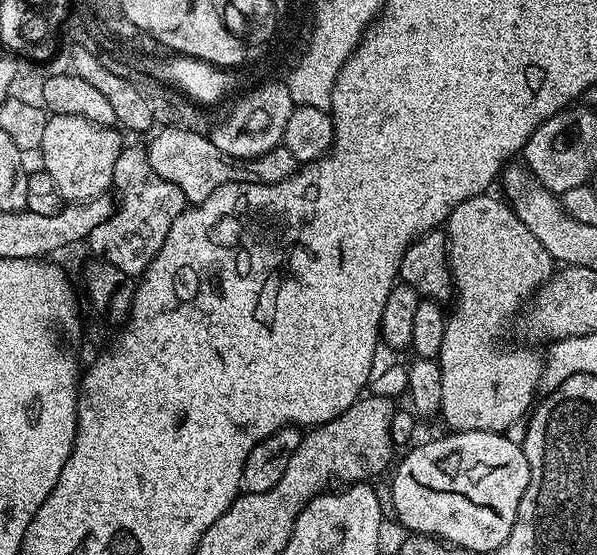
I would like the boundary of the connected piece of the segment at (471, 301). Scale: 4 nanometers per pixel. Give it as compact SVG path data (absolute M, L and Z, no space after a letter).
M493 194L472 196L447 217L443 231L449 249L449 270L453 274L455 301L453 312L448 313L443 330L443 346L439 363L443 402L439 413L445 419L446 429L454 432L500 432L504 434L512 424L524 421L538 399L543 356L529 348L509 348L505 345L505 327L522 311L533 293L553 275L555 262L547 250L519 222L517 213L504 199L496 200Z

